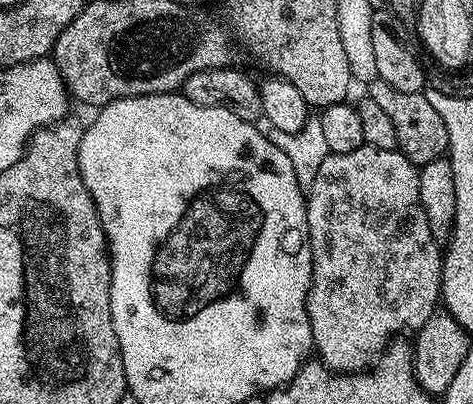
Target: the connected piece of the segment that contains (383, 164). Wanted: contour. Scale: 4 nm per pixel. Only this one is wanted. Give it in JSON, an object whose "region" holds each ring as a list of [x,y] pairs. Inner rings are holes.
{"region":[[[363,147],[350,150],[350,154],[334,154],[329,152],[328,157],[318,166],[318,174],[314,174],[314,182],[306,190],[306,222],[308,223],[308,241],[312,251],[312,281],[308,291],[308,317],[312,331],[312,346],[319,363],[325,364],[330,371],[337,374],[362,372],[376,363],[381,352],[388,347],[393,338],[404,334],[404,331],[421,328],[430,318],[430,314],[438,311],[441,303],[440,279],[444,269],[441,241],[430,234],[430,222],[426,222],[426,210],[422,210],[422,202],[418,198],[418,178],[420,173],[417,165],[411,164],[399,150],[378,150],[377,148]]]}

